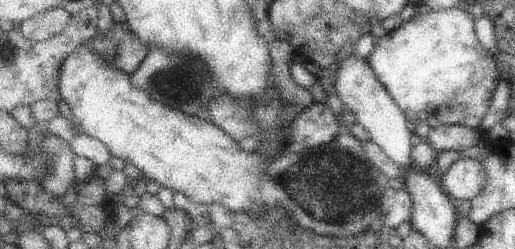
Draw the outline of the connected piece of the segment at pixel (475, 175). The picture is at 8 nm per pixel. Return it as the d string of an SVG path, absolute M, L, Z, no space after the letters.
M460 158L444 174L442 188L454 200L479 195L487 183L487 171L483 162L475 159Z

